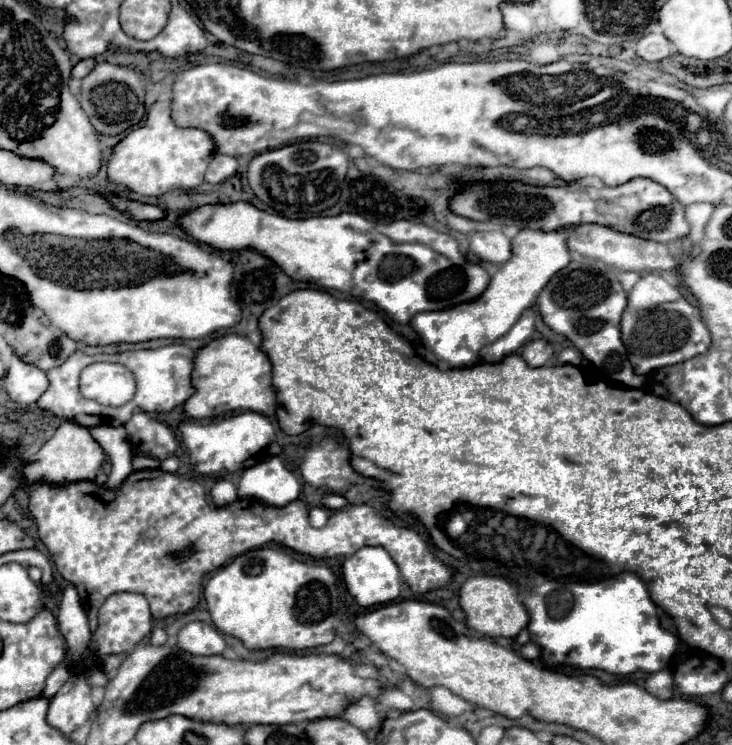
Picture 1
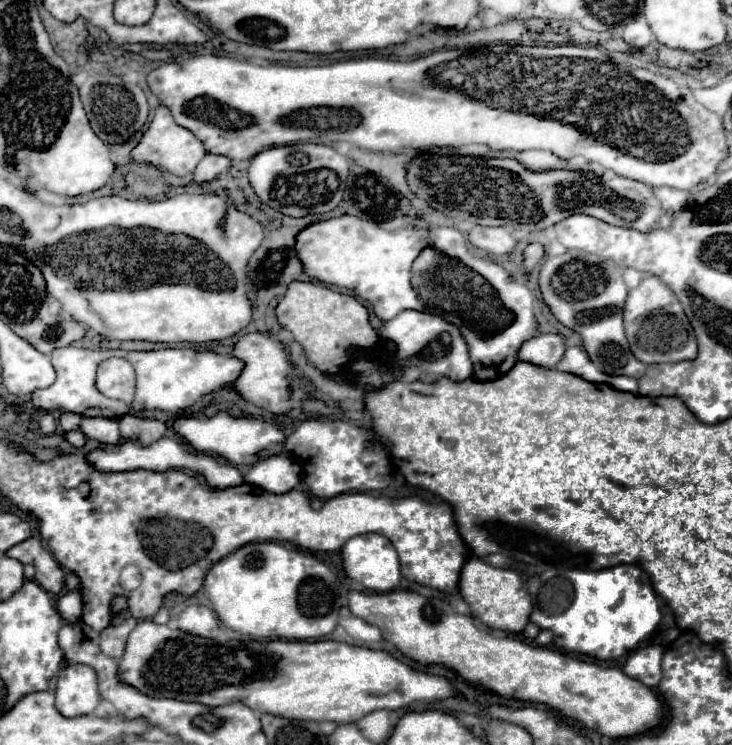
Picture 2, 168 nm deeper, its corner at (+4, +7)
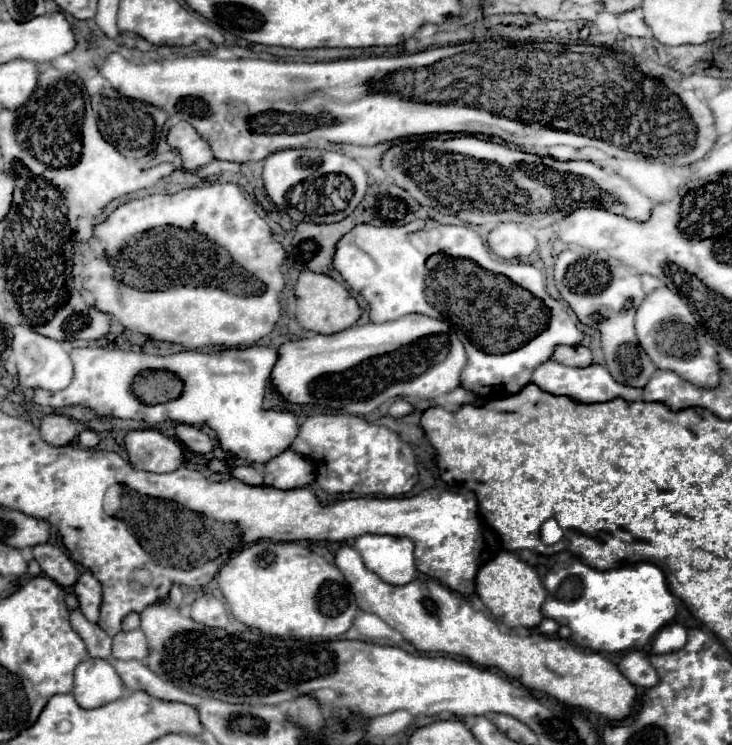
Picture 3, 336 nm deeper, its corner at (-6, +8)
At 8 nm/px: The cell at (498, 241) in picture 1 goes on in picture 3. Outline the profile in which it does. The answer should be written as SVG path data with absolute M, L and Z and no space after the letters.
M498 224L488 234L490 250L506 260L530 256L536 250L536 238L518 224Z

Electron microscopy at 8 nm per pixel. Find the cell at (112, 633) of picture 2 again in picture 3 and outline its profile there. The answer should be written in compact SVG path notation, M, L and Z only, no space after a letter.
M142 630L118 632L112 638L112 654L122 660L146 660L146 636Z

